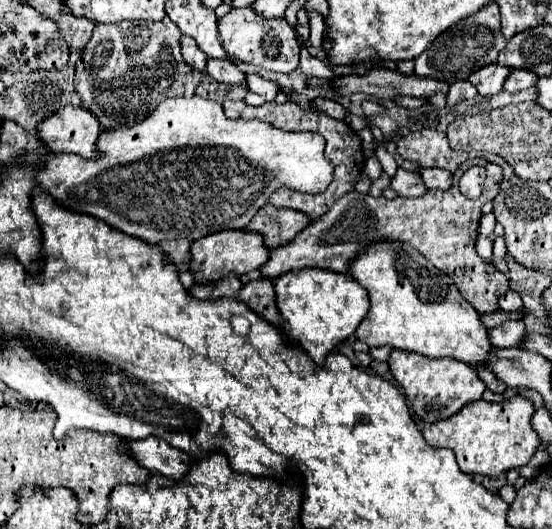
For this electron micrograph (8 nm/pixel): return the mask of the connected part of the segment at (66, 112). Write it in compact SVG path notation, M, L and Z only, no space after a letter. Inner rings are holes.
M63 107L51 119L39 125L39 139L47 143L53 153L75 153L85 159L97 159L97 139L101 125L91 111L83 107Z

